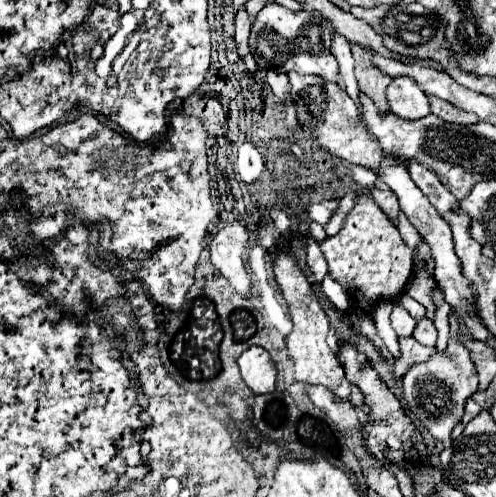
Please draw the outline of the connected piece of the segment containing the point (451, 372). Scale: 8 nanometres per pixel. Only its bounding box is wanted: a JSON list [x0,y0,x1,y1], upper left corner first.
[405,339,477,441]

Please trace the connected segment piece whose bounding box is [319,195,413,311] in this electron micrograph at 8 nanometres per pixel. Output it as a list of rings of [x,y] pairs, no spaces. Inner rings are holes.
[[[361,195],[343,229],[319,245],[327,257],[329,273],[341,285],[351,287],[351,293],[355,293],[351,295],[355,299],[355,307],[363,311],[371,311],[373,305],[381,299],[399,299],[413,271],[413,249],[405,245],[399,229],[369,195]]]

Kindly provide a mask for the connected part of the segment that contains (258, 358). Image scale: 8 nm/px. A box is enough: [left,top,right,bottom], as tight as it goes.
[239,347,277,393]

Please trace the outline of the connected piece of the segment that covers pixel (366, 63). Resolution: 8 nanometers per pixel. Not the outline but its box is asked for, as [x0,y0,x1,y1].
[351,43,391,109]

